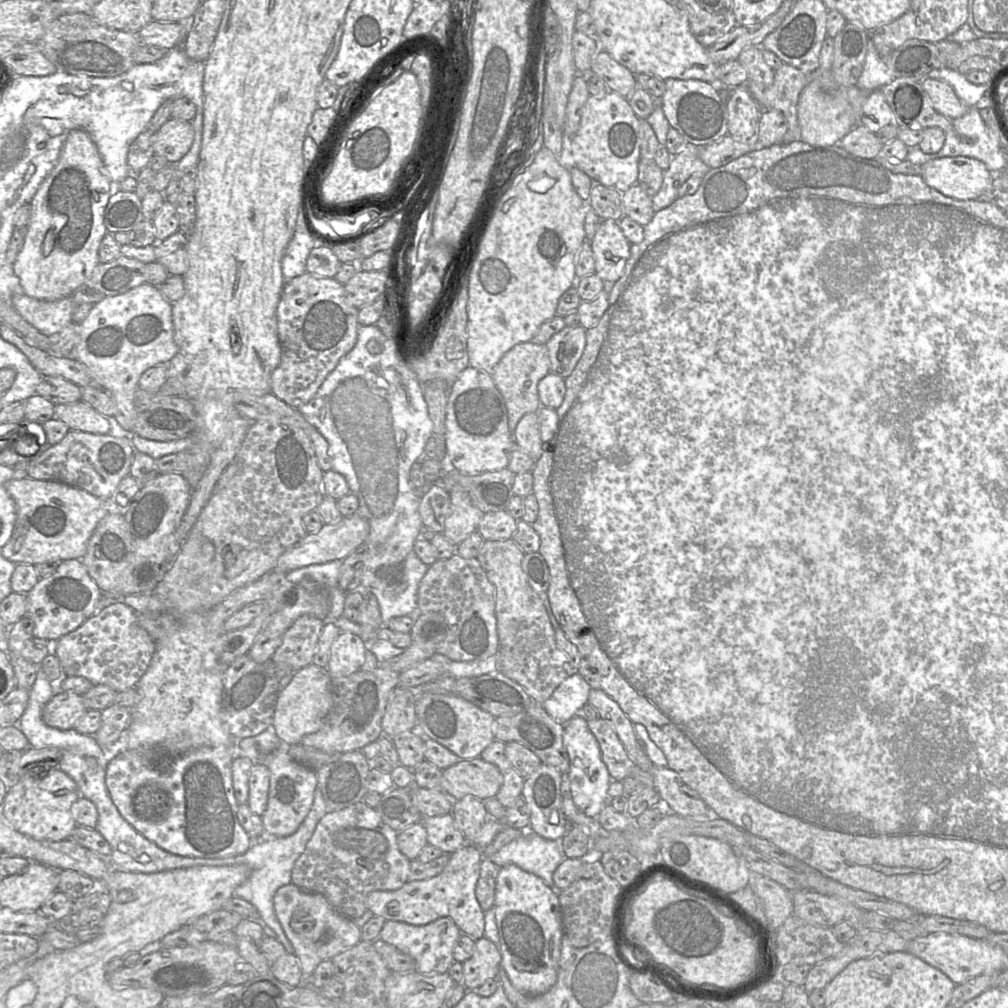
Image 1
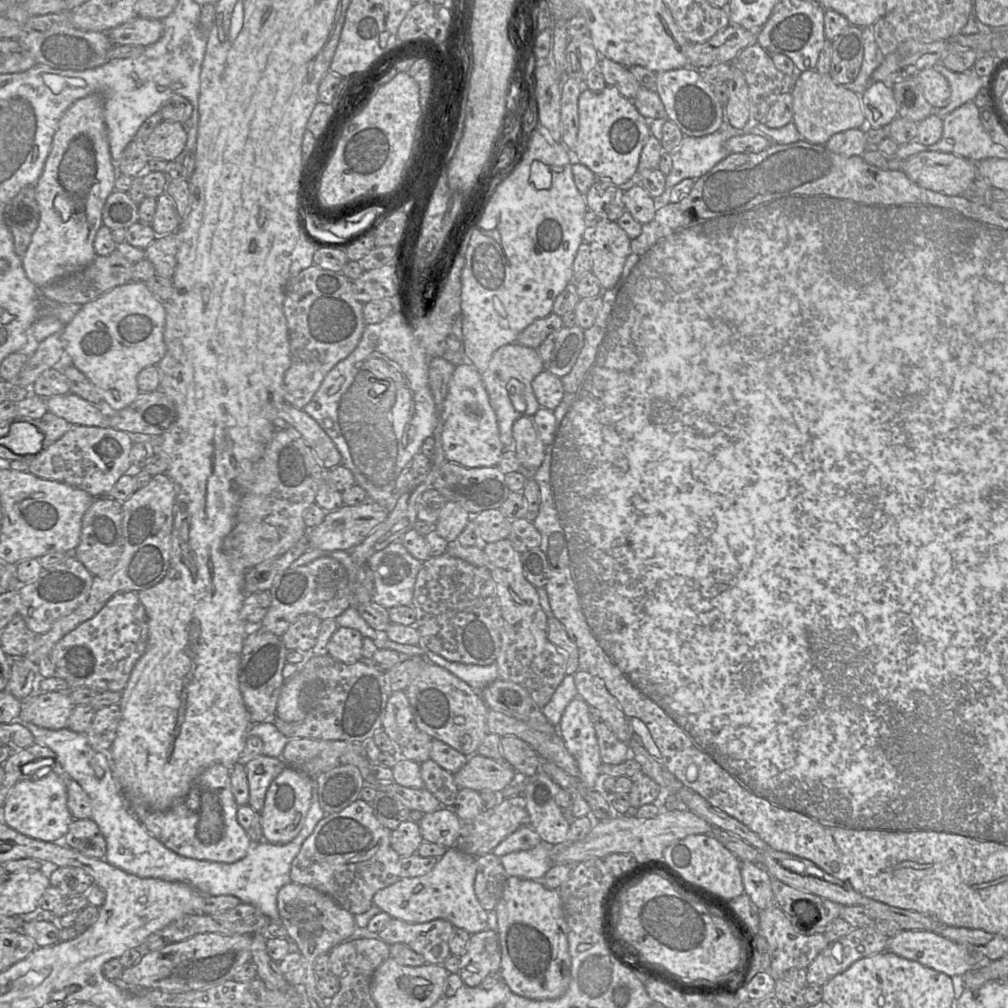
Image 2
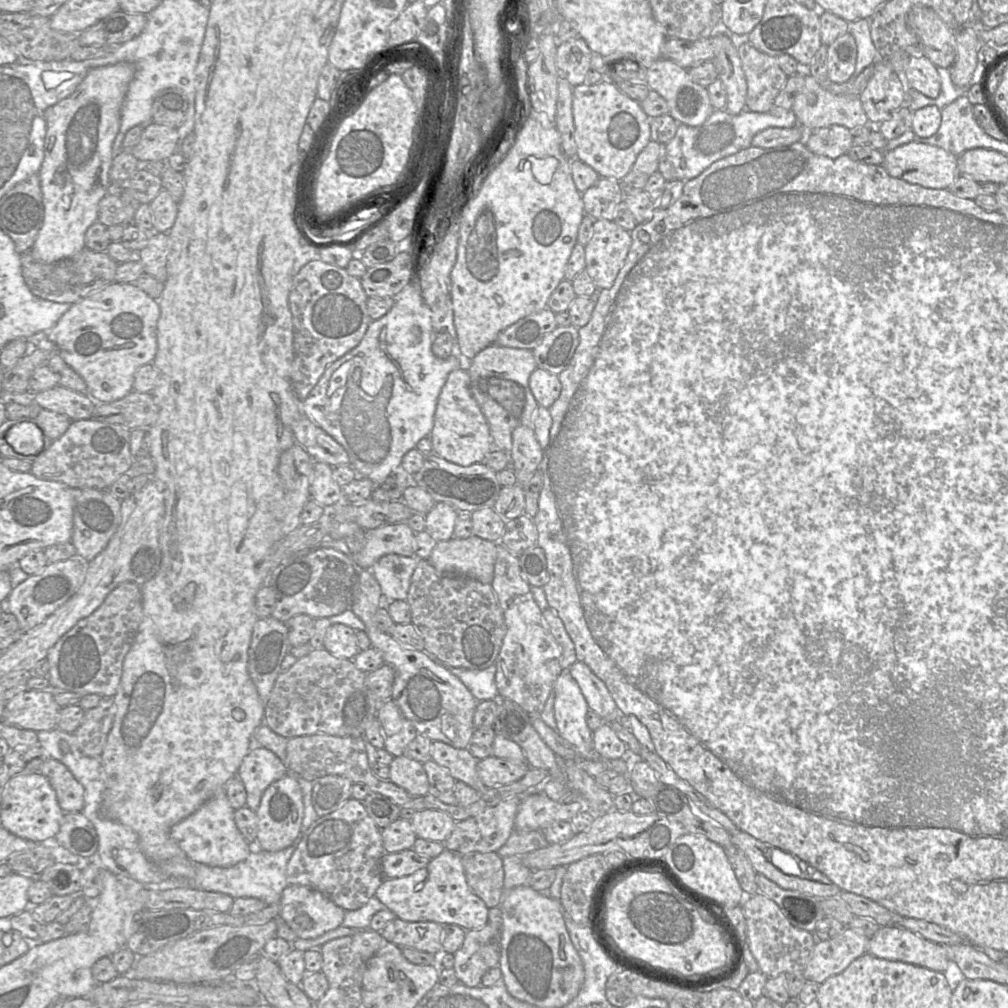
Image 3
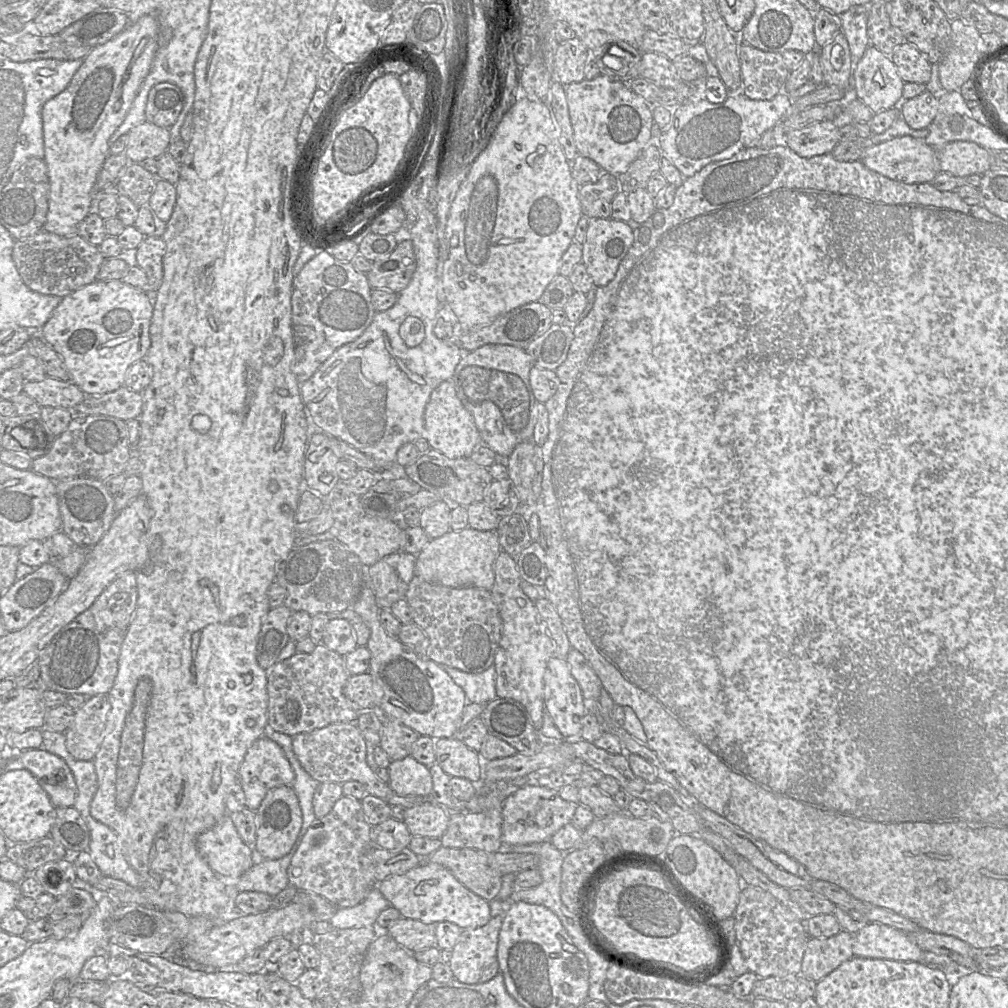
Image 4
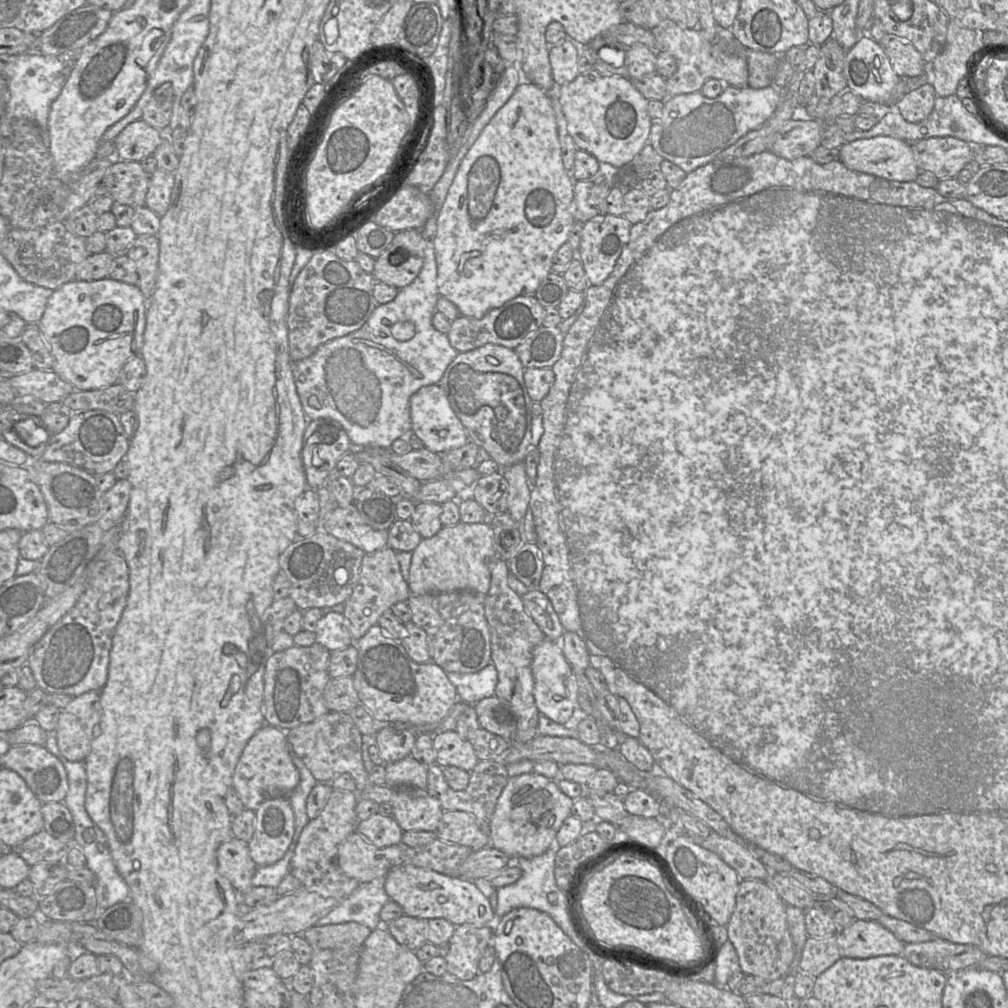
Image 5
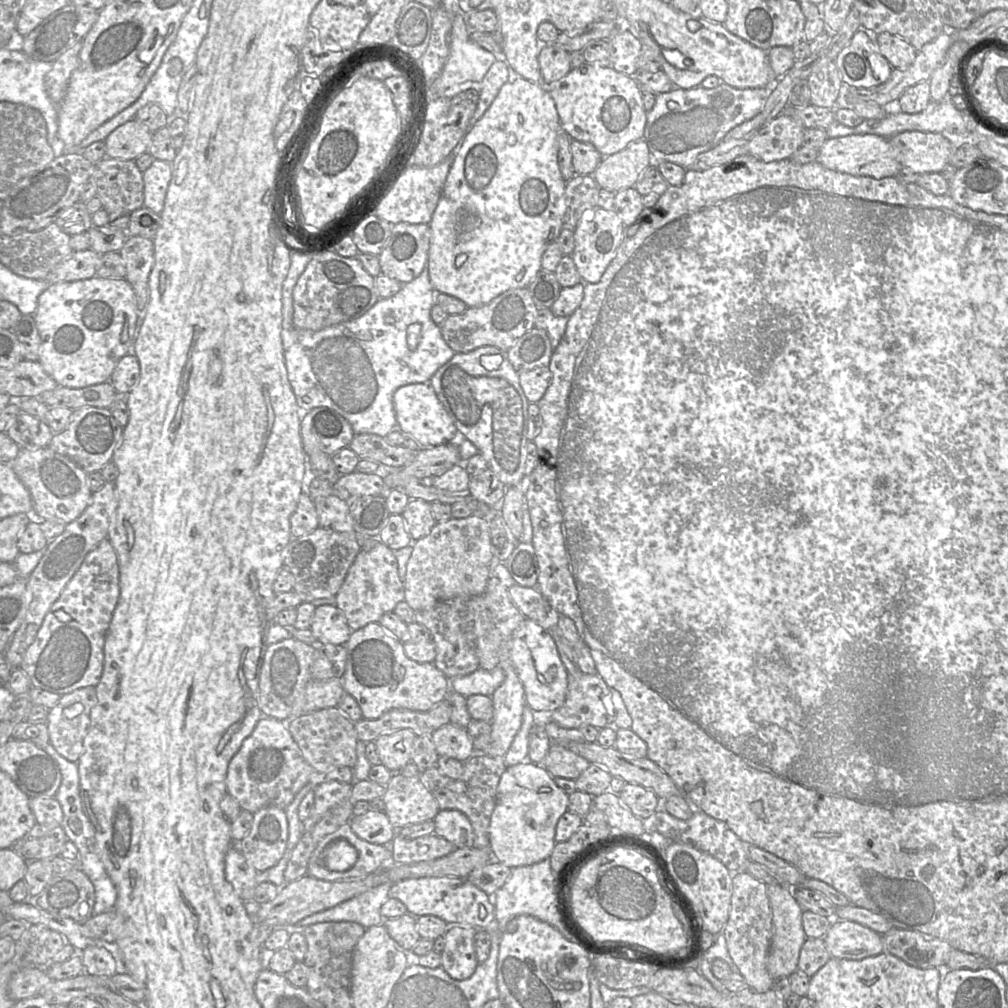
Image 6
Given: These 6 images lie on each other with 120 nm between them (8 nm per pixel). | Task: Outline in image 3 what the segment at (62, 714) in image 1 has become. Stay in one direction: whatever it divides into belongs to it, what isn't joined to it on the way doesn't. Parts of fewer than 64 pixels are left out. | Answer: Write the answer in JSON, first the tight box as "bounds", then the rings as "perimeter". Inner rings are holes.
{"bounds":[1,689,60,732],"perimeter":[[[27,689],[6,702],[1,720],[35,732],[49,731],[58,728],[60,708],[54,692]]]}

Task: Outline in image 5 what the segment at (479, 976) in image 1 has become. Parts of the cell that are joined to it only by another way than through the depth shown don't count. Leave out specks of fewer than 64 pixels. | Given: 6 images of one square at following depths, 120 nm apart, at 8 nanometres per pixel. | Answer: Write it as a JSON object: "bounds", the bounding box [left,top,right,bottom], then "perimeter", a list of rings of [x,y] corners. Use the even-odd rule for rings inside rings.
{"bounds":[444,924,494,981],"perimeter":[[[463,924],[456,926],[449,940],[449,952],[444,957],[447,972],[468,981],[479,974],[479,960],[484,950],[493,945],[494,931],[490,926]]]}

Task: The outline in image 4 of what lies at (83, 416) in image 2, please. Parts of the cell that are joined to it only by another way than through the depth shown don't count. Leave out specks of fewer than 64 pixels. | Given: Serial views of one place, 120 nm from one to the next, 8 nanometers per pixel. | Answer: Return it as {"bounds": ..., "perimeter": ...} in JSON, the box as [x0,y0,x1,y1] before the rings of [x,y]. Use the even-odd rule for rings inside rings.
{"bounds":[23,376,85,409],"perimeter":[[[50,376],[42,381],[25,382],[23,391],[41,407],[52,406],[73,409],[85,398],[84,392],[73,382]]]}

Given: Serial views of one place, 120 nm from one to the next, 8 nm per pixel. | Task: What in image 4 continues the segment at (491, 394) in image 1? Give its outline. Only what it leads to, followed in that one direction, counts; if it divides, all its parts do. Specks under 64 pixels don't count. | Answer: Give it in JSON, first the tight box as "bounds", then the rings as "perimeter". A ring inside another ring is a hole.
{"bounds":[423,380,482,458],"perimeter":[[[452,380],[443,381],[432,391],[424,412],[423,437],[432,449],[448,458],[469,458],[482,443],[474,419],[459,400]]]}

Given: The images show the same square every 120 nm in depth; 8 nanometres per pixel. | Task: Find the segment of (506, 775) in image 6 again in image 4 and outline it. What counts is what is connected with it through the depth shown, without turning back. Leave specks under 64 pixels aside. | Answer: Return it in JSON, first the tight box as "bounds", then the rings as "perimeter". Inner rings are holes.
{"bounds":[502,781,579,847],"perimeter":[[[537,781],[519,788],[502,804],[502,841],[504,847],[550,841],[564,825],[571,823],[579,803],[562,799],[557,791],[540,786]]]}

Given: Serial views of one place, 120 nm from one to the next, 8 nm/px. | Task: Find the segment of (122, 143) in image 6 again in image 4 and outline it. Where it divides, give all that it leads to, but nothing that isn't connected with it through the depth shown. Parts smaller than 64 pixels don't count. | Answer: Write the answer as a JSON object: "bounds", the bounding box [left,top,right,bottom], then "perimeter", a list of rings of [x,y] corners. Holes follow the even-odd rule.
{"bounds":[125,121,171,163],"perimeter":[[[148,121],[128,132],[129,141],[125,155],[130,163],[140,163],[147,158],[159,158],[171,144],[169,128],[162,128]]]}

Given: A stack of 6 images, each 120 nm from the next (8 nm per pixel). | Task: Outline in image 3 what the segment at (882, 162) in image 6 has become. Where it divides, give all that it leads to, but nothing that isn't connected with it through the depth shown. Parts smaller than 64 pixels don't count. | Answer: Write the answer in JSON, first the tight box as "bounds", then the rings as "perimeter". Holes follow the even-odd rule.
{"bounds":[881,142,960,189],"perimeter":[[[910,142],[891,151],[883,151],[884,160],[881,166],[894,178],[910,184],[917,184],[929,189],[948,189],[960,175],[957,156],[931,145]]]}

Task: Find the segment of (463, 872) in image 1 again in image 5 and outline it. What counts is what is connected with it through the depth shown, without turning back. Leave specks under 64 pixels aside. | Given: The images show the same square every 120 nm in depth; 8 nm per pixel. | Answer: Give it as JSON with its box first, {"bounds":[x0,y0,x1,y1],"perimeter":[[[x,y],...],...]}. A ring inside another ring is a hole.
{"bounds":[385,865,494,926],"perimeter":[[[401,865],[385,876],[385,892],[396,902],[405,915],[419,919],[443,918],[454,926],[470,924],[486,926],[493,922],[494,911],[489,898],[475,885],[474,881],[450,877],[431,869],[413,865]]]}

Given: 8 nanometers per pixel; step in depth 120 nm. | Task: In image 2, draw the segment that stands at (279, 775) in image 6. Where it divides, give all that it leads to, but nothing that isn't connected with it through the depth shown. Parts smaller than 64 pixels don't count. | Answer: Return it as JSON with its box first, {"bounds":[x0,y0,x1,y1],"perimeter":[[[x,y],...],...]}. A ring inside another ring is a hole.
{"bounds":[245,756,286,813],"perimeter":[[[258,756],[245,764],[248,780],[248,805],[260,813],[270,783],[282,772],[286,764],[282,758]]]}

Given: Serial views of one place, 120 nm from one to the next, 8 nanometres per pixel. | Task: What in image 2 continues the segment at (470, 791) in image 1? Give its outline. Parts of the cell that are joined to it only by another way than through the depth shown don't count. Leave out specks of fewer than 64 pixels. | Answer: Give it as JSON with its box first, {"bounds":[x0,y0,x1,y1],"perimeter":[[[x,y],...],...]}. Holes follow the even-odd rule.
{"bounds":[454,753,518,793],"perimeter":[[[476,753],[454,774],[454,781],[459,789],[501,793],[518,777],[517,772],[506,761],[495,761]]]}

